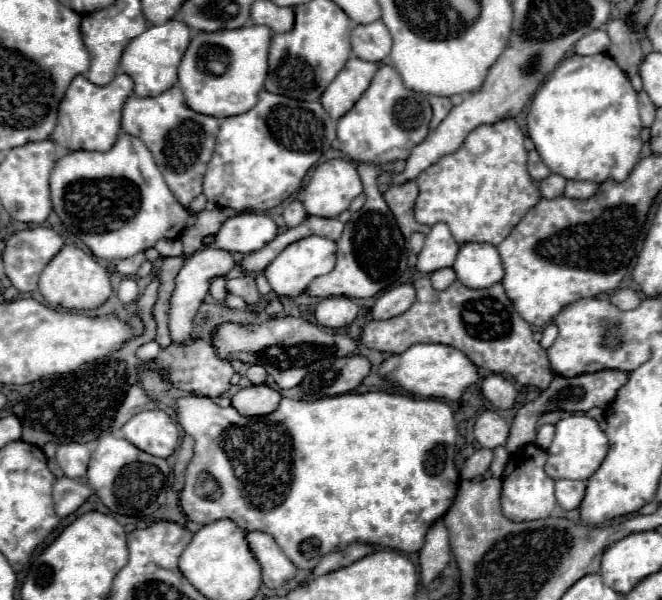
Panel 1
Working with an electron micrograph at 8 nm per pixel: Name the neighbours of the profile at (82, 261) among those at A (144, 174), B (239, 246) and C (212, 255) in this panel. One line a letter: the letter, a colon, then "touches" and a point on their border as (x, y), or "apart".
A: touches (90, 252)
B: apart
C: apart

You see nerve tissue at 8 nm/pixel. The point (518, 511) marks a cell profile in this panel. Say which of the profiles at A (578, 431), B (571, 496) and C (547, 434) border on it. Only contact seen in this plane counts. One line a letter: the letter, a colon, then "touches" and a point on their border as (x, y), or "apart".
A: touches (544, 467)
B: touches (554, 494)
C: touches (539, 446)

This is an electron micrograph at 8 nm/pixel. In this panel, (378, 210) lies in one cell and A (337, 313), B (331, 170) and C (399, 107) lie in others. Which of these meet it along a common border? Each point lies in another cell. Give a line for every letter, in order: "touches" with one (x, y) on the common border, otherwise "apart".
A: touches (340, 295)
B: touches (359, 177)
C: touches (379, 163)

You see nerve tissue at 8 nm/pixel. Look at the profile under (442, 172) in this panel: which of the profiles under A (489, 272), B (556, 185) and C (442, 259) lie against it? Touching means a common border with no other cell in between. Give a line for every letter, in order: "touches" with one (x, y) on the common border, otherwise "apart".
A: touches (479, 242)
B: touches (539, 190)
C: touches (449, 230)

